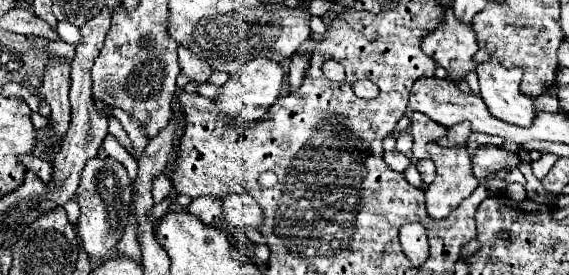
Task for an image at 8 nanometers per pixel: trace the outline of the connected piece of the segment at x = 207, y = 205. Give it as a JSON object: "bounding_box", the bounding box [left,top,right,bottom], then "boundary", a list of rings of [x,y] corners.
{"bounding_box":[189,196,221,224],"boundary":[[[205,196],[205,198],[193,198],[189,212],[193,212],[197,218],[201,218],[203,224],[215,224],[221,220],[221,198],[219,196]]]}

